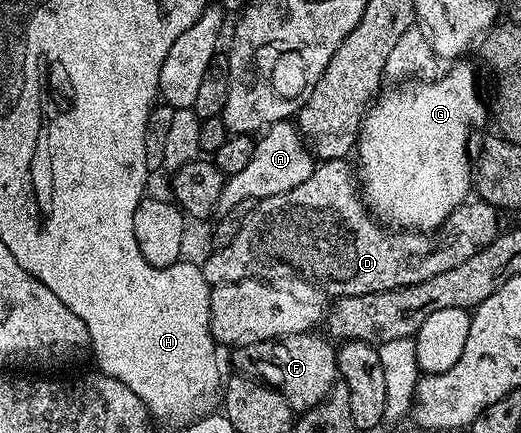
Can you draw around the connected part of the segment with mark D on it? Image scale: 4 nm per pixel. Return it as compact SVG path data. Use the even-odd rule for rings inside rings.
M348 159L322 160L301 185L286 193L256 201L239 234L235 234L227 246L210 251L205 265L199 268L201 277L210 286L234 284L240 280L269 282L274 279L276 272L284 270L285 264L290 264L299 275L314 280L332 298L358 296L427 282L435 278L435 274L455 270L455 266L463 266L467 258L486 248L499 235L498 209L480 198L474 199L474 204L462 204L441 223L440 228L432 232L390 230L378 223L366 208L362 193L355 183L354 169L353 172L349 169L349 163Z

